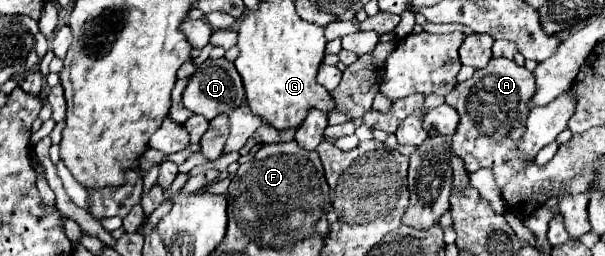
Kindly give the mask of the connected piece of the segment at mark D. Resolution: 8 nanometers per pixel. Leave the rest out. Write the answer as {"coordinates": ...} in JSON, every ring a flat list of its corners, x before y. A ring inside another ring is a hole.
{"coordinates":[[208,58,202,66,198,66,198,70,190,76,188,86,184,88,182,94,182,104,194,114,202,114,206,120,212,120,214,116,236,108,238,104,242,104,242,100,244,100,242,78,236,72,234,64,228,62,226,58,218,58,218,60]]}

